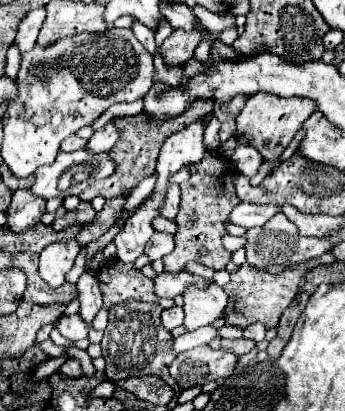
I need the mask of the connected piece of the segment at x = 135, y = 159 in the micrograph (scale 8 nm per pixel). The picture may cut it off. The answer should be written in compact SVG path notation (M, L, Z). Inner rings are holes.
M200 100L200 104L192 104L192 108L188 108L188 112L184 112L184 116L176 116L172 120L166 120L164 124L144 124L144 120L140 120L140 116L144 116L144 114L128 116L128 118L116 118L114 122L116 122L116 128L120 130L120 138L114 144L114 148L110 150L110 158L114 160L116 170L114 170L112 176L104 178L104 180L98 180L96 184L90 184L90 188L86 188L80 194L80 200L92 202L96 196L102 196L102 198L110 200L110 198L116 198L116 196L124 194L126 190L132 190L134 186L138 186L144 178L148 178L148 176L154 174L156 158L158 158L158 152L160 152L164 140L168 136L184 130L188 124L204 118L206 114L210 114L212 112L212 106L214 104L208 104L208 102L202 102Z

